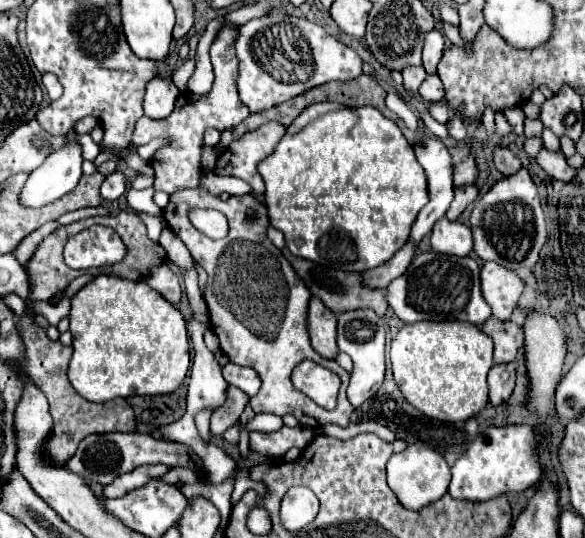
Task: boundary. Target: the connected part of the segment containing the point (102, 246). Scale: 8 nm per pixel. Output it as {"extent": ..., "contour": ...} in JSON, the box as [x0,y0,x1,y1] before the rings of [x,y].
{"extent":[64,225,126,269],"contour":[[[92,225],[86,231],[70,237],[64,247],[64,261],[72,269],[90,269],[90,265],[114,265],[122,261],[126,247],[120,235],[102,225]]]}

